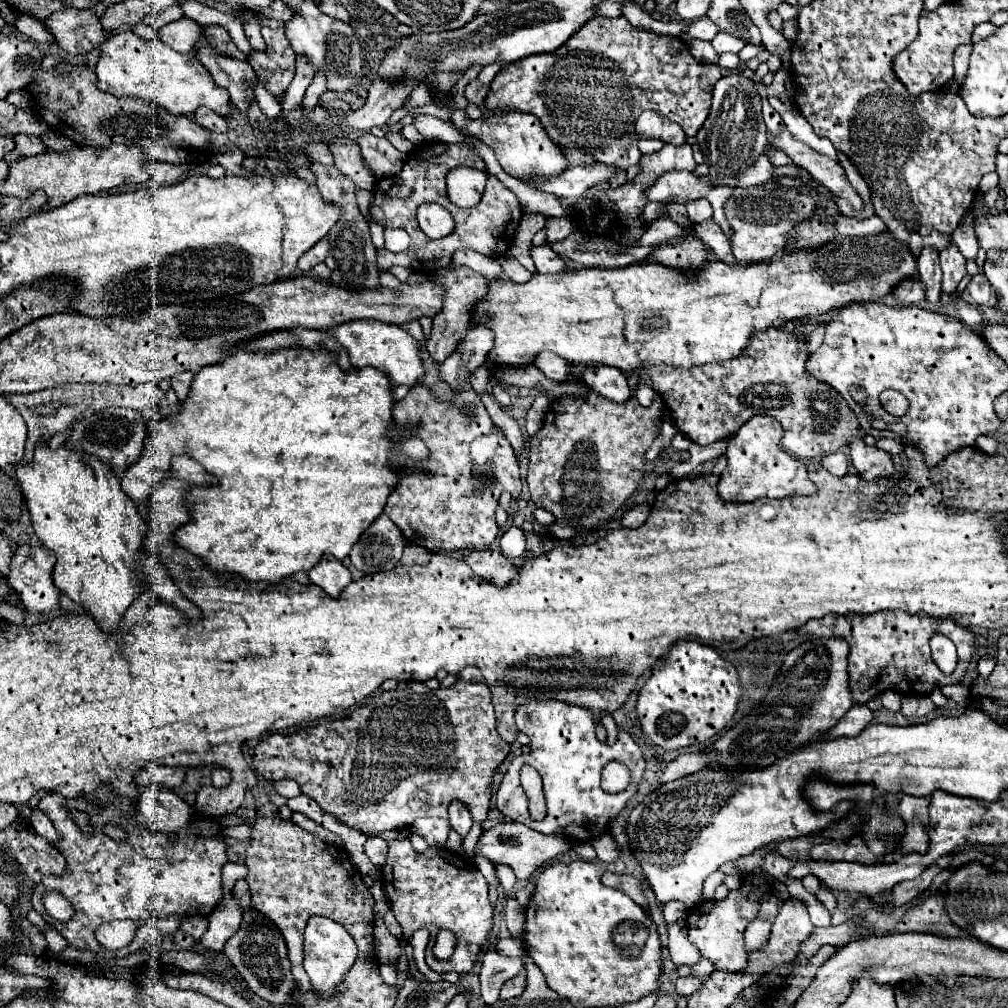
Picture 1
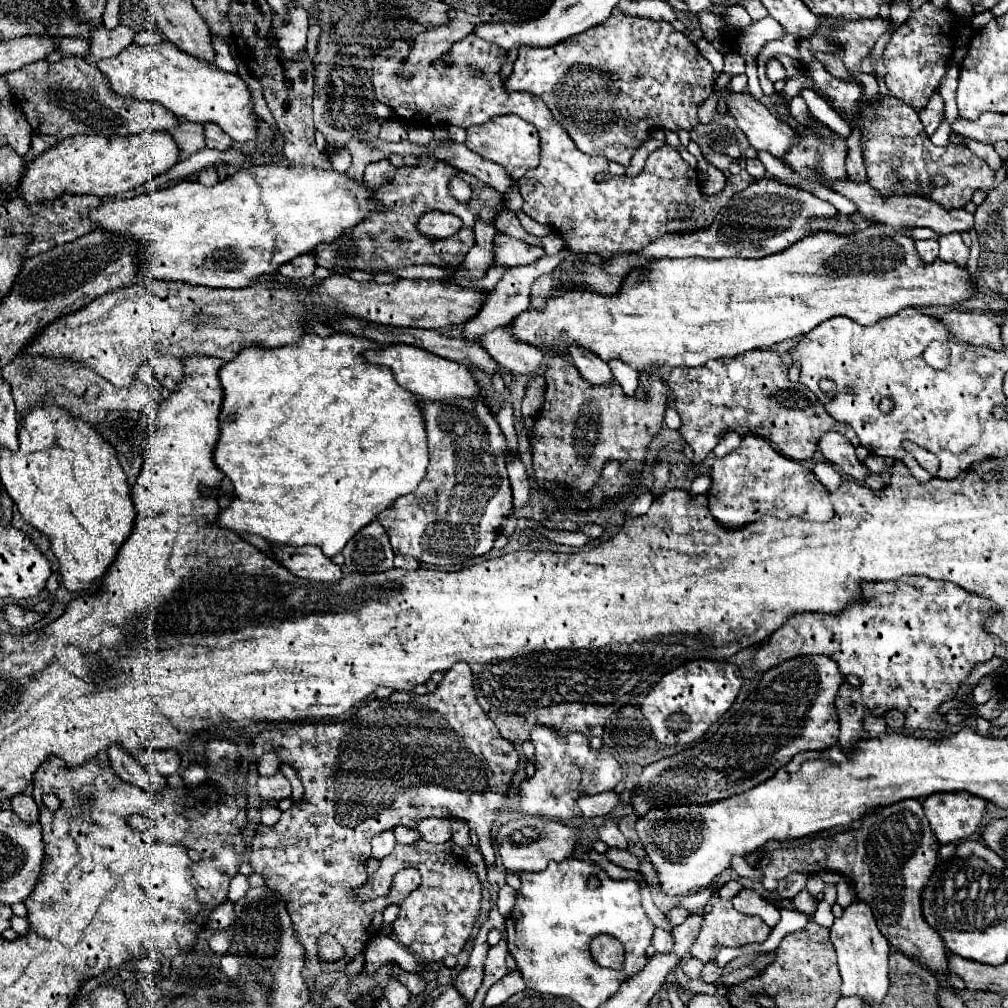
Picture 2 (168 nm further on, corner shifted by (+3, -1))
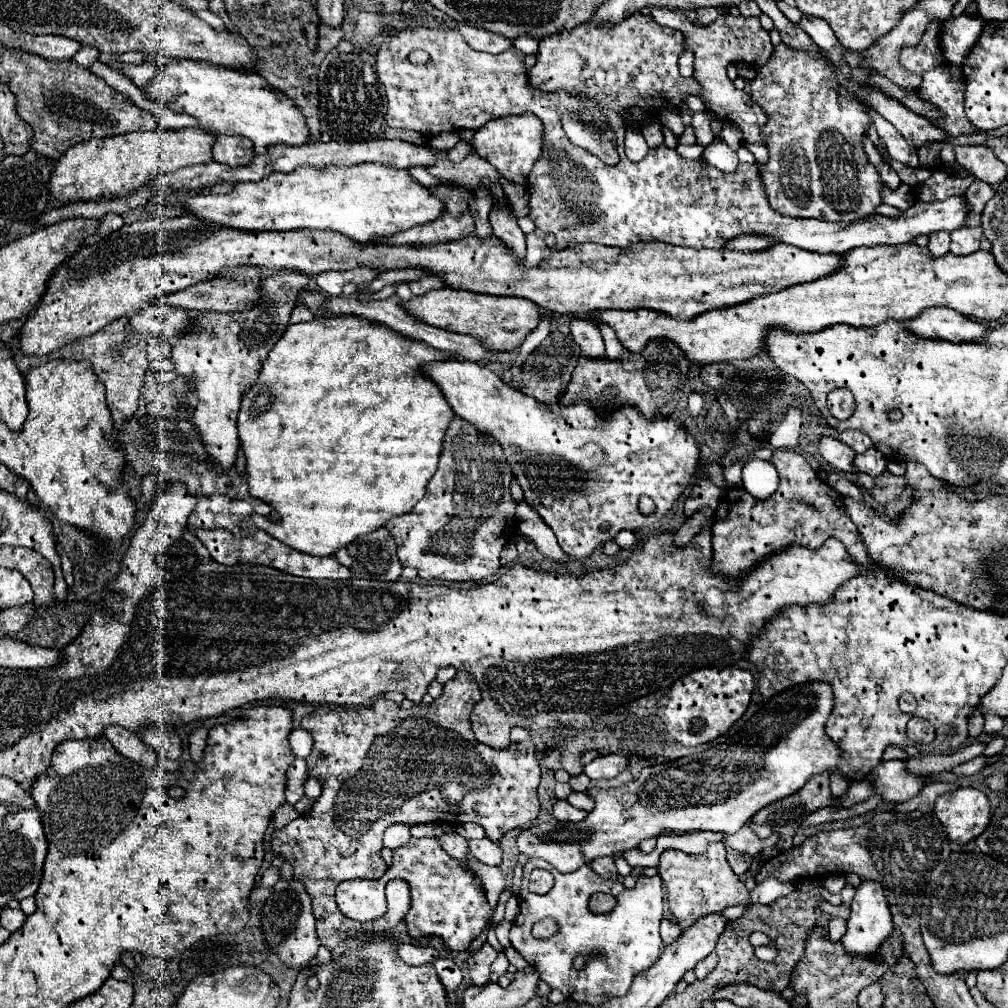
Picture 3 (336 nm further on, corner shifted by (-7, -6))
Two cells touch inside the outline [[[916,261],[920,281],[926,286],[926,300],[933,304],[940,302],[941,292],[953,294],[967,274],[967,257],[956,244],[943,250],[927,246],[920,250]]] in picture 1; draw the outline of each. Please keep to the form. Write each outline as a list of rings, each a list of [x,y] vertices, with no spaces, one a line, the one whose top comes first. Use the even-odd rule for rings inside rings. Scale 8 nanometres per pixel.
[[[949,244],[940,250],[940,267],[942,270],[942,292],[953,294],[957,290],[957,284],[966,276],[967,257],[956,244]]]
[[[927,246],[920,250],[916,259],[920,281],[926,286],[926,300],[933,304],[940,302],[939,297],[942,292],[942,270],[939,253],[940,250]]]

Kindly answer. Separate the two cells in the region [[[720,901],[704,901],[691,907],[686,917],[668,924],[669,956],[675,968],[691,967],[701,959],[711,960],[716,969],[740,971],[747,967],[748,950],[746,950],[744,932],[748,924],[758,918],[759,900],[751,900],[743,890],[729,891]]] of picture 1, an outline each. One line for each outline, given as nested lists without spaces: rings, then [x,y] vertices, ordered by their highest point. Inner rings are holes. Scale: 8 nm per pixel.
[[[743,890],[729,891],[720,901],[704,901],[688,911],[688,939],[699,950],[702,959],[711,960],[716,969],[740,971],[747,967],[744,932],[748,924],[758,918],[759,900],[751,900]]]
[[[688,917],[680,918],[672,924],[668,924],[669,929],[669,956],[675,968],[682,968],[683,966],[691,967],[698,964],[702,957],[688,939]]]

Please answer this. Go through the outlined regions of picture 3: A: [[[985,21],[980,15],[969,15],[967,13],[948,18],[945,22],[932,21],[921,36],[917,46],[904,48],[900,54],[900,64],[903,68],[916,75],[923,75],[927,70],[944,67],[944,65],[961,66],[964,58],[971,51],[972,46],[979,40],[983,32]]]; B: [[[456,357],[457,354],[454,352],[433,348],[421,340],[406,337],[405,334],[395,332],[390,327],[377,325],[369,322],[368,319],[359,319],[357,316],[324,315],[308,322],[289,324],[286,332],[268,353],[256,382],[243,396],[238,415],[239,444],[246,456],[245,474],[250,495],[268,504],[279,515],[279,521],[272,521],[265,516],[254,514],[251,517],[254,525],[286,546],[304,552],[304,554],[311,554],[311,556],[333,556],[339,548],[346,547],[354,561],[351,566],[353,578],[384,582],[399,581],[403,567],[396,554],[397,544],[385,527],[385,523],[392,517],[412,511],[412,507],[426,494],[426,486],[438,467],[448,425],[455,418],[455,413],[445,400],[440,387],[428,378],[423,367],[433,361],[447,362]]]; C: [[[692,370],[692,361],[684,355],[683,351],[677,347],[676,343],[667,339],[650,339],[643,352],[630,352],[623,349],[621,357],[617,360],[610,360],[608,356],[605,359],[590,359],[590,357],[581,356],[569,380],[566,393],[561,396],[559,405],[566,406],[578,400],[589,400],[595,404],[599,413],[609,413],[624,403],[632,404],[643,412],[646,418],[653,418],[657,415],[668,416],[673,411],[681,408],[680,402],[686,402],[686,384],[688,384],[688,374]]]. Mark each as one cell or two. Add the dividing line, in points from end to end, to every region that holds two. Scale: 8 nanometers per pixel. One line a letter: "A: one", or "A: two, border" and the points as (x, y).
A: two, border (941, 23), (938, 33), (939, 47), (942, 50), (943, 58), (948, 63)
B: two, border (384, 527), (380, 526), (367, 533), (357, 535), (345, 546)
C: one

